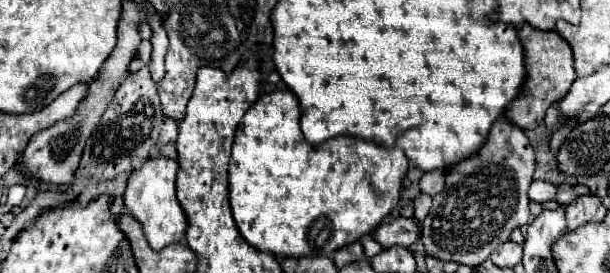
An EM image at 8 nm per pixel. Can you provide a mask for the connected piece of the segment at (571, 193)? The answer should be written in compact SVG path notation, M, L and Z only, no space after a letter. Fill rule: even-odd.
M569 182L559 184L557 190L559 190L559 192L557 192L557 202L563 204L563 206L567 206L569 202L573 202L573 200L579 198L579 196L591 194L591 190L589 190L587 186L581 186L581 184L569 184Z

